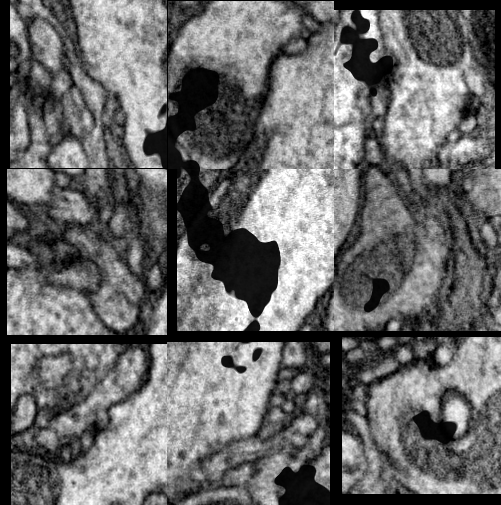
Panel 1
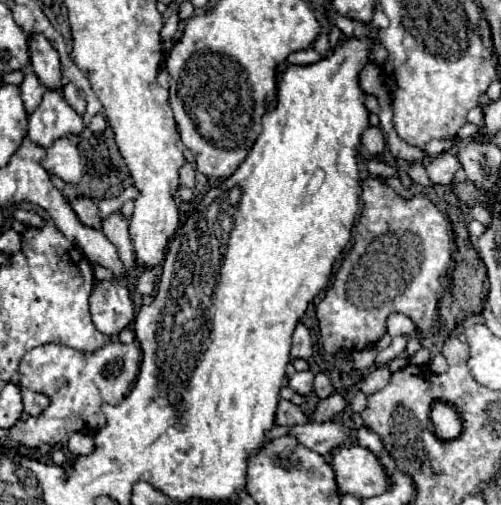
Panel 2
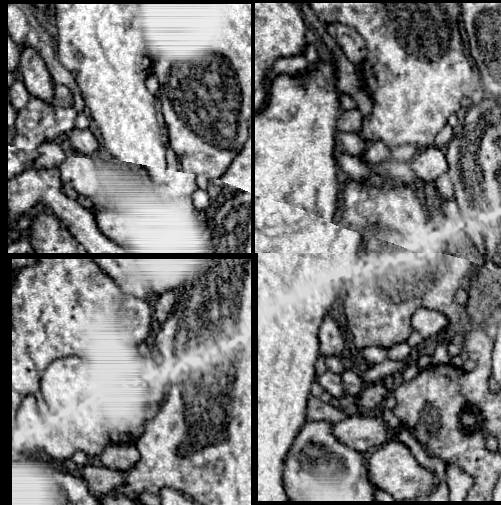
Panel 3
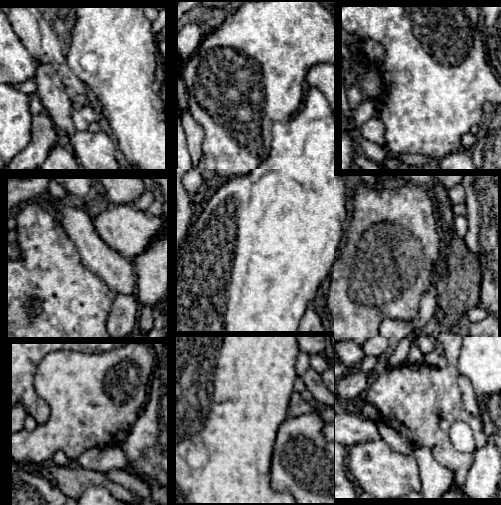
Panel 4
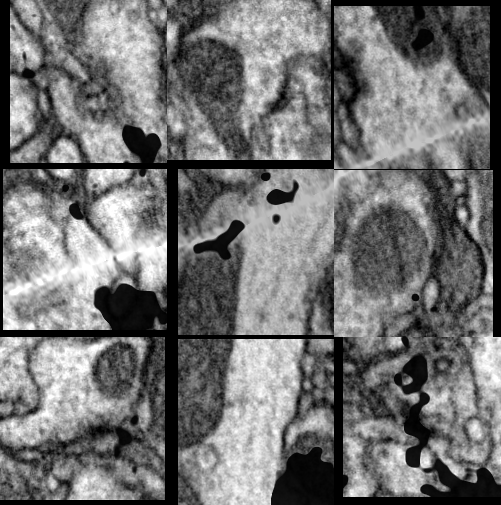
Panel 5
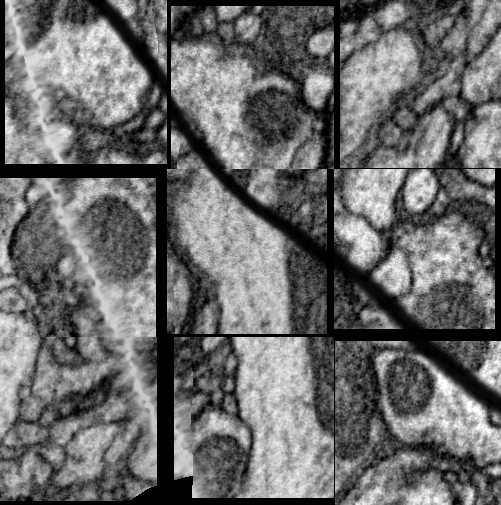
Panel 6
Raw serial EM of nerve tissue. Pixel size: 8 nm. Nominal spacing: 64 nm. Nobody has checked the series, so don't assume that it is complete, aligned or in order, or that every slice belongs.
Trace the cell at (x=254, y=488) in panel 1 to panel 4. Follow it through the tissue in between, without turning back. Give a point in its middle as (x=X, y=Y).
(x=321, y=475)

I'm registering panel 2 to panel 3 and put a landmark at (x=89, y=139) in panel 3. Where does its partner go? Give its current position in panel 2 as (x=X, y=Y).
(x=103, y=138)

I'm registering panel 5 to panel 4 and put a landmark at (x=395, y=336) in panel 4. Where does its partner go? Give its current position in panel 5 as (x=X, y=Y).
(x=398, y=328)

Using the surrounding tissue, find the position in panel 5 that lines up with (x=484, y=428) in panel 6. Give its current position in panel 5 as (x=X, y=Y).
(x=41, y=415)

